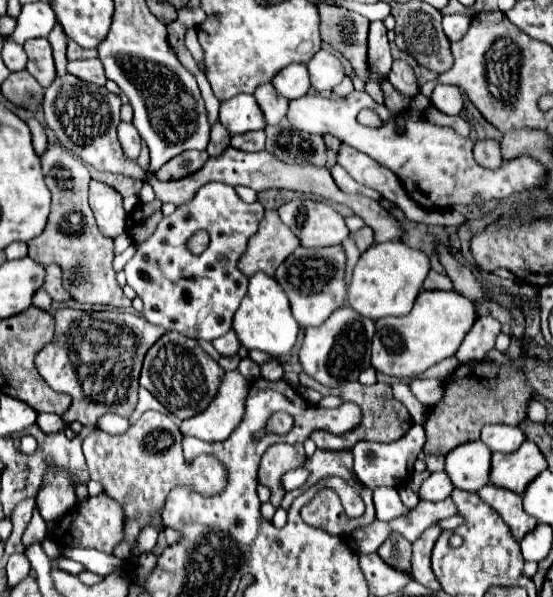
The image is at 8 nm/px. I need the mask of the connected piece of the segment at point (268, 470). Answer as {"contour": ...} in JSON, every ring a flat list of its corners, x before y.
{"contour":[[273,444,263,454,259,464,259,484,271,490,271,504,279,508,285,490,281,488,281,476,289,470,295,470,307,462,303,444]]}

